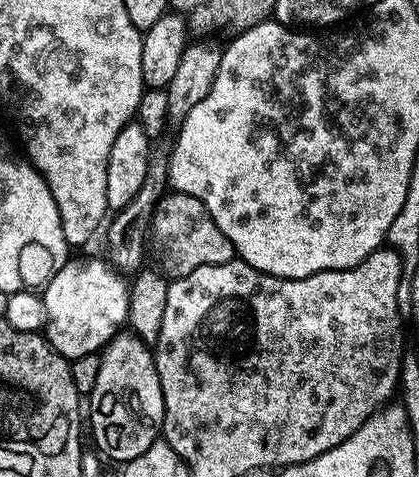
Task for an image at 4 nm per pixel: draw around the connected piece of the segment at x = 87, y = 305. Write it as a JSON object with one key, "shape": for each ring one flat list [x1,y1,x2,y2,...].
{"shape":[[75,257,68,258,41,294,47,313,45,338,68,361,102,352,126,324,131,301,128,280,110,262]]}

